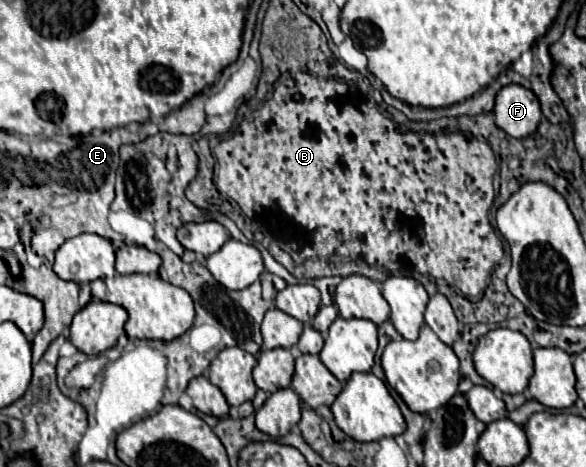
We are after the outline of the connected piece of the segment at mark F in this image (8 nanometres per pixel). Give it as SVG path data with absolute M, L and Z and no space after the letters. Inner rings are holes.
M506 85L496 95L494 121L510 137L524 139L536 131L536 123L544 117L540 111L540 101L536 95L522 85Z

